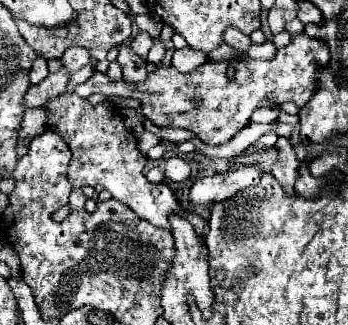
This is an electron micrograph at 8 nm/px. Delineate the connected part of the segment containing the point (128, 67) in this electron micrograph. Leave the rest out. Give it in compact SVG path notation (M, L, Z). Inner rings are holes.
M122 46L120 48L118 62L122 66L122 74L124 74L126 82L144 82L144 78L148 76L148 72L146 72L146 60L140 58L140 56L136 56L130 46Z

